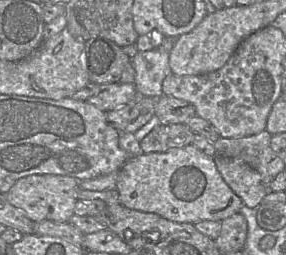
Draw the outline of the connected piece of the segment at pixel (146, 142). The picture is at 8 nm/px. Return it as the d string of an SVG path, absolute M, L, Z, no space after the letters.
M184 123L158 125L141 141L141 152L164 152L193 143L195 133Z

